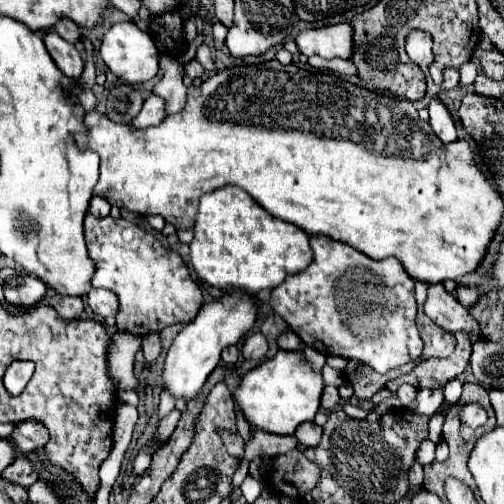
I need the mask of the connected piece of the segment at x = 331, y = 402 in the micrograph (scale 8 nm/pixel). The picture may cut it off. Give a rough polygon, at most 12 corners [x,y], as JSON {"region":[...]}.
{"region":[[325,386],[321,396],[321,410],[337,408],[339,398],[335,386]]}

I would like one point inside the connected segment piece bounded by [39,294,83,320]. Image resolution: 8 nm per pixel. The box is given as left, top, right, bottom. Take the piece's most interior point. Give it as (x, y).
(68, 306)

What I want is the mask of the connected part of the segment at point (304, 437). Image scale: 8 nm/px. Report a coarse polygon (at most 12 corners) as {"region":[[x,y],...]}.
{"region":[[303,422],[295,436],[307,448],[321,440],[321,426]]}

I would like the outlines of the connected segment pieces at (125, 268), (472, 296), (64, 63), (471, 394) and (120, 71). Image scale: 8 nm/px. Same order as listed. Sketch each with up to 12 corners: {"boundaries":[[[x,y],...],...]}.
{"boundaries":[[[87,214],[93,288],[119,330],[191,322],[203,302],[181,256],[125,218]],[[457,288],[457,300],[473,306],[479,300],[477,288]],[[47,32],[47,52],[65,76],[77,80],[83,72],[75,46]],[[465,384],[461,400],[477,402],[493,418],[487,390],[479,384]],[[133,22],[113,24],[101,50],[129,84],[159,70],[155,40]]]}

